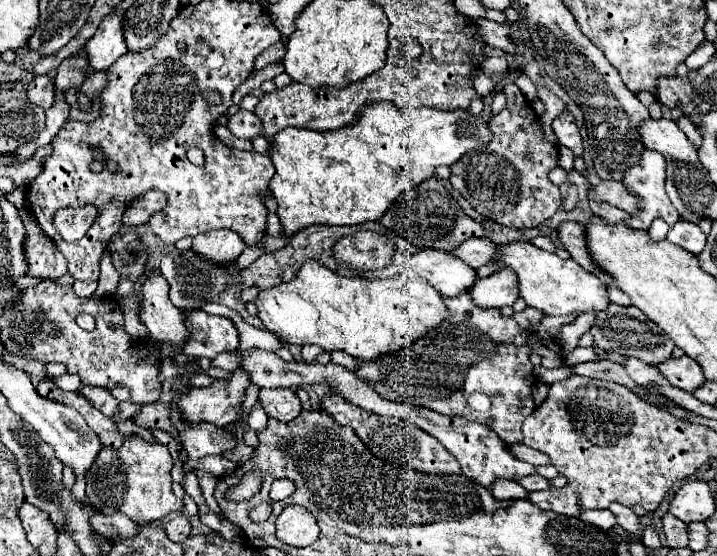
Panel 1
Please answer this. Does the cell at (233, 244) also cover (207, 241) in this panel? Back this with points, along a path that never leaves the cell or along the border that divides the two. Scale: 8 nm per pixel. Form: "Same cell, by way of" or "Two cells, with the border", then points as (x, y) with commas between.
Same cell, by way of (220, 242)

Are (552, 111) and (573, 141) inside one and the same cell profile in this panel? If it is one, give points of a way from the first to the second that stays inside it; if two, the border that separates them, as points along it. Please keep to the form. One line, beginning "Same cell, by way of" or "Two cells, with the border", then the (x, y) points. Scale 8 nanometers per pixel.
Two cells, with the border (559, 145), (557, 136), (552, 130), (552, 122), (560, 114), (569, 111)

